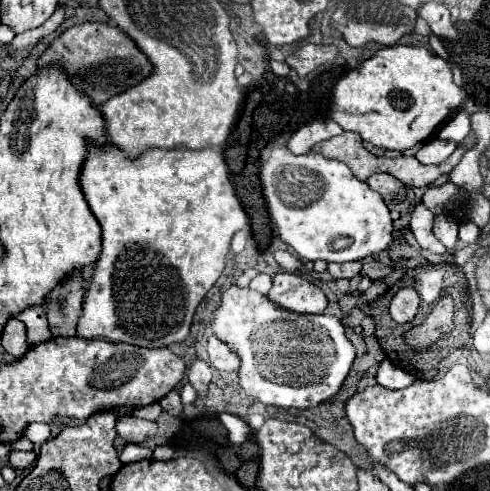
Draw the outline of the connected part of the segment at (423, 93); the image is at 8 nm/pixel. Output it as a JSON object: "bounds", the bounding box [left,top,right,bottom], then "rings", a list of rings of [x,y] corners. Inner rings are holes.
{"bounds":[330,45,463,151],"rings":[[[393,45],[381,49],[377,55],[363,61],[357,69],[341,77],[333,90],[330,117],[345,131],[359,133],[375,147],[405,151],[417,143],[427,141],[435,129],[447,121],[463,101],[463,91],[453,83],[453,67],[443,57],[431,53],[425,47]]]}

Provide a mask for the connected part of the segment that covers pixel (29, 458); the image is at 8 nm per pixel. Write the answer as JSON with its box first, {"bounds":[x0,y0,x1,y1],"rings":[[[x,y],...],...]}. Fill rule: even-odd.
{"bounds":[9,451,37,469],"rings":[[[11,451],[9,453],[9,463],[13,469],[27,469],[35,459],[37,455],[33,451]]]}

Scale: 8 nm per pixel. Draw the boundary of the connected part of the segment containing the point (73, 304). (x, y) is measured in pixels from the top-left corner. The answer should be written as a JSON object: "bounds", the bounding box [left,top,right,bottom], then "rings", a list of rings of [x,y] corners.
{"bounds":[47,273,83,337],"rings":[[[83,273],[71,279],[71,283],[59,285],[53,289],[51,297],[47,297],[47,319],[51,333],[55,337],[71,337],[75,335],[75,325],[79,321],[81,303],[83,303]]]}

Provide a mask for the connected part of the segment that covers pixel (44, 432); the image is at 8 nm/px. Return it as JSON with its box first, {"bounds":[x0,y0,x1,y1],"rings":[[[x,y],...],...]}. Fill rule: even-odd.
{"bounds":[27,423,53,445],"rings":[[[35,423],[27,427],[27,439],[31,439],[35,445],[41,445],[43,441],[49,441],[53,437],[53,431],[45,423]]]}

